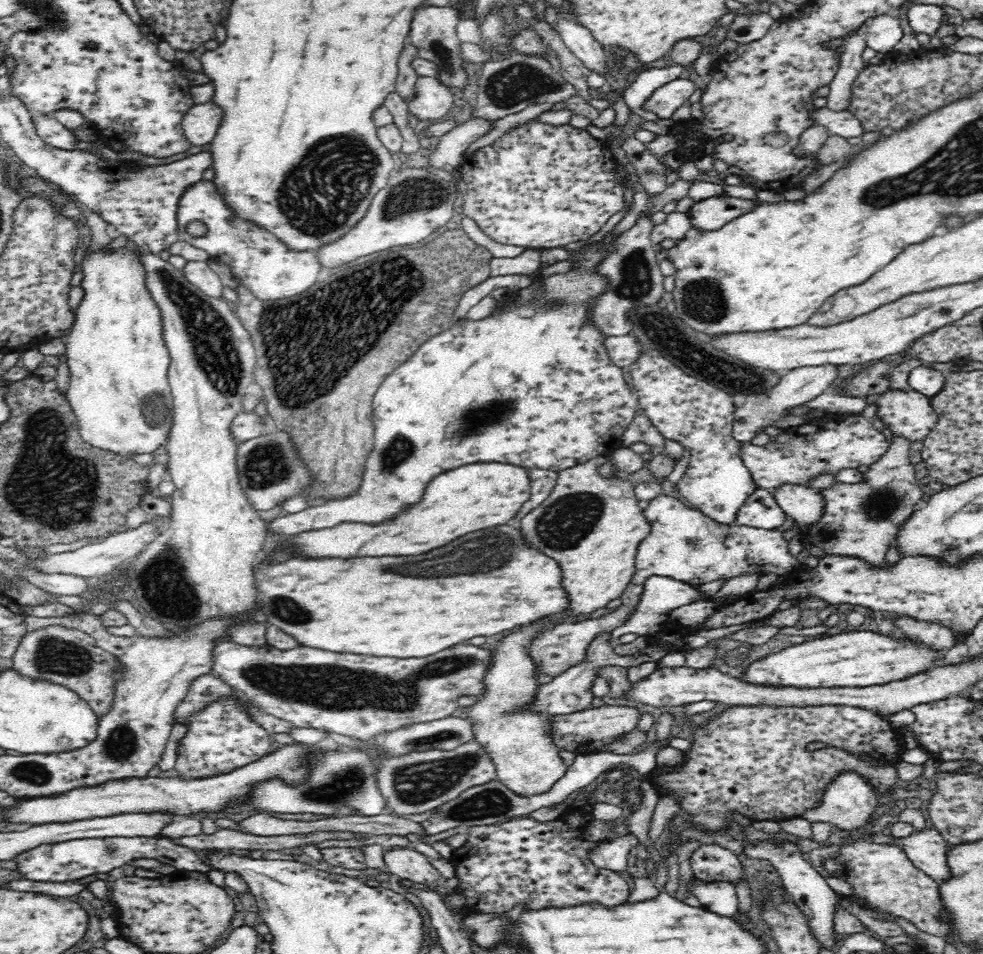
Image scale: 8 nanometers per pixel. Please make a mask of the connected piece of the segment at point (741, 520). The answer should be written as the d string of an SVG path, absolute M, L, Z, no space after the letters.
M757 488L742 504L736 523L766 530L778 530L786 522L786 513L772 491Z

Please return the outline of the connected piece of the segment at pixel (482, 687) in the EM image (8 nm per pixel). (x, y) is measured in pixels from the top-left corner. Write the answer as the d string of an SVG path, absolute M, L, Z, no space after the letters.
M228 641L215 648L212 668L224 677L234 691L244 695L246 700L264 714L288 720L300 728L330 730L342 736L368 741L384 731L404 725L452 716L458 710L458 698L462 696L474 696L478 700L486 697L486 675L494 663L495 650L464 644L426 658L392 658L324 652L310 646L282 650L268 644L256 647Z

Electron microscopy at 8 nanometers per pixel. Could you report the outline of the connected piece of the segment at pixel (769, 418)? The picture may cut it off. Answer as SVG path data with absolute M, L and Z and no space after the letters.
M837 364L801 366L787 371L776 388L768 390L766 394L746 396L744 404L735 408L731 437L740 443L752 440L756 432L762 432L768 426L775 426L773 422L782 413L788 413L790 408L802 405L824 392L829 392L834 387L834 380L838 376L840 376L840 365Z

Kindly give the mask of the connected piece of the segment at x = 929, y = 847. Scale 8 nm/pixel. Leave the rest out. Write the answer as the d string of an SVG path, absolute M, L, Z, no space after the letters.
M935 829L914 832L908 838L894 838L883 834L872 834L870 838L874 843L904 847L904 853L908 853L908 858L914 865L938 882L948 882L954 876L952 868L948 866L948 852L952 850L952 846Z

